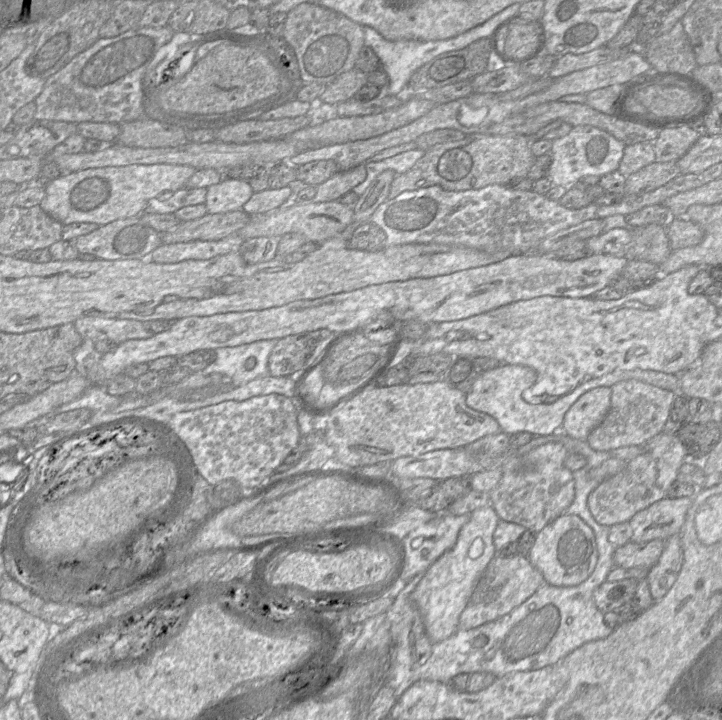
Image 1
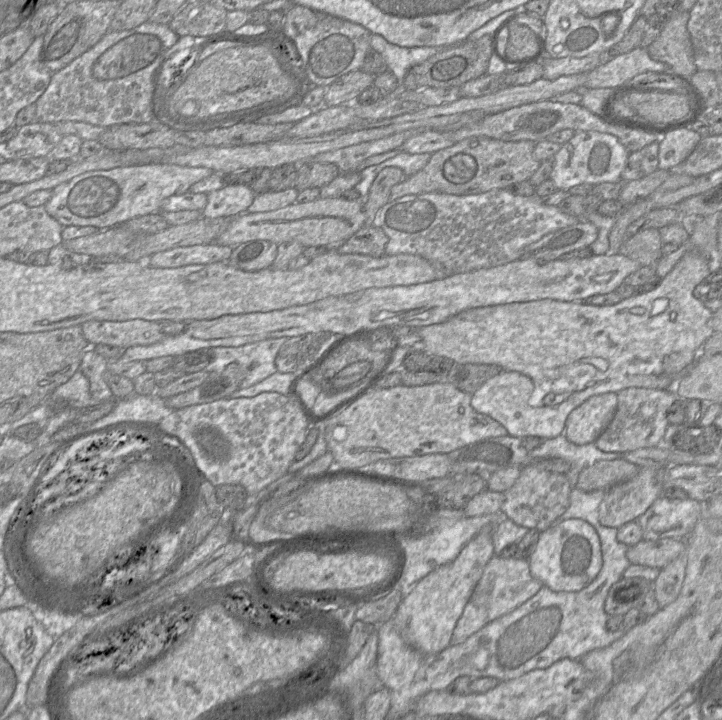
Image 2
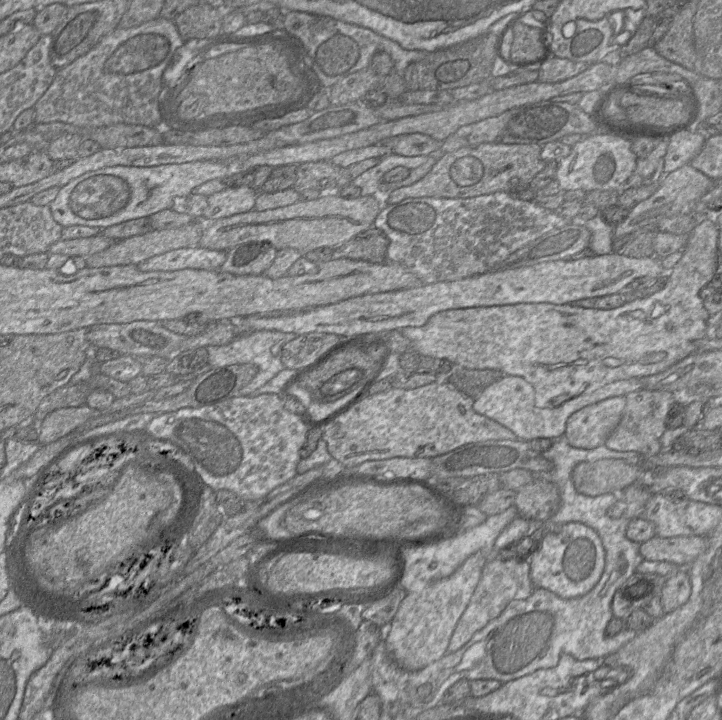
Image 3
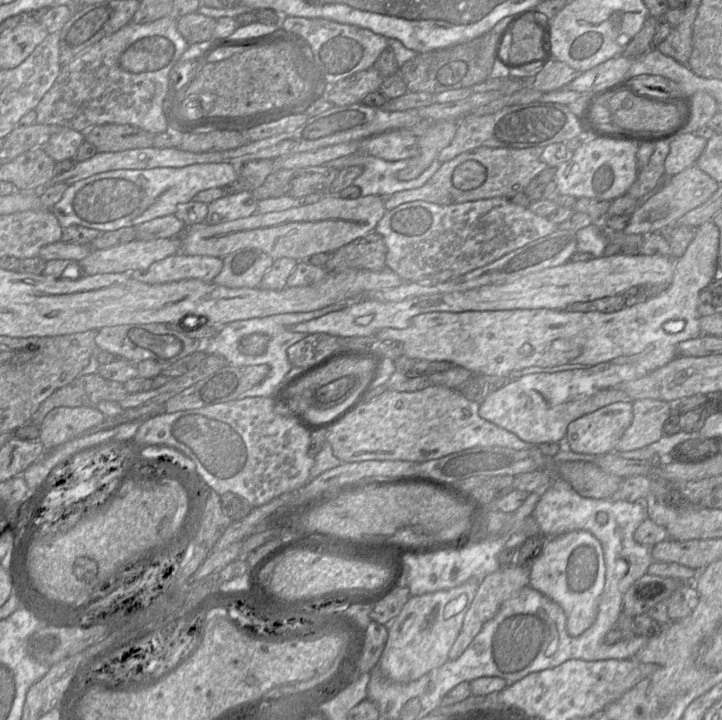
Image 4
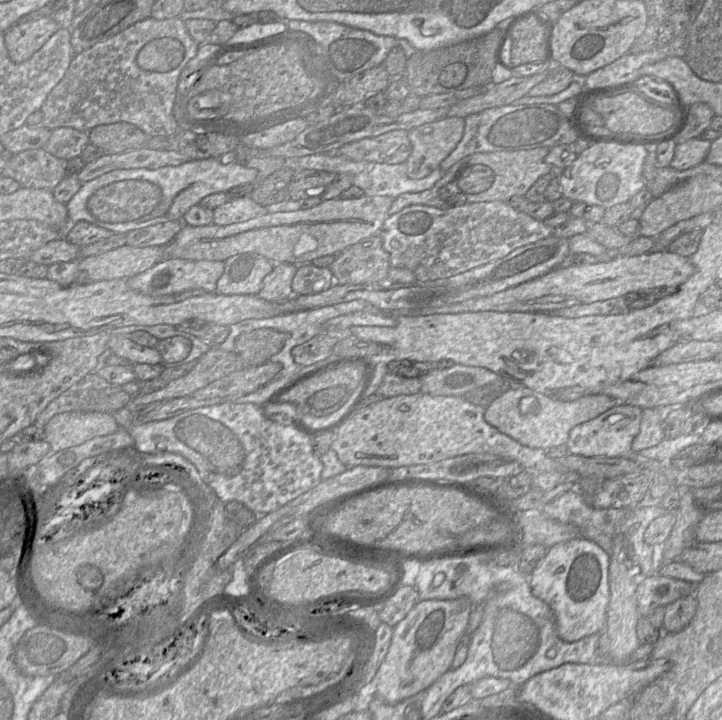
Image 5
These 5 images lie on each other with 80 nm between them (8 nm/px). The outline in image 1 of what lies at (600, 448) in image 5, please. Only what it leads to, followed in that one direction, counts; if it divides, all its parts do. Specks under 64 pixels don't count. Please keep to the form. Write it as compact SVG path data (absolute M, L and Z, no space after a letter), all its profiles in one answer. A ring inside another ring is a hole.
M597 387L581 395L566 412L560 431L578 440L586 440L605 418L611 407L611 388Z

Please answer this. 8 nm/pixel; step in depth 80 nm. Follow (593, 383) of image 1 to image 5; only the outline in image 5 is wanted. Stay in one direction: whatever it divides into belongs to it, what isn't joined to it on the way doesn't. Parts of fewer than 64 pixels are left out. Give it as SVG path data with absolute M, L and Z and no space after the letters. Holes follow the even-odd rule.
M509 387L485 408L484 419L524 446L547 449L565 444L573 427L596 418L618 403L619 401L604 394L590 394L573 401L560 401L530 388Z

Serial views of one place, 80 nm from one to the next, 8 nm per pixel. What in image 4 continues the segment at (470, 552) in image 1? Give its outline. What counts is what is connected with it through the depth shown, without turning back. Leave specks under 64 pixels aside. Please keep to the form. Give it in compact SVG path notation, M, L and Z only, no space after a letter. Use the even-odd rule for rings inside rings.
M470 578L451 589L411 596L400 614L385 624L389 636L379 660L381 672L394 682L410 683L446 663L479 583L477 578Z

